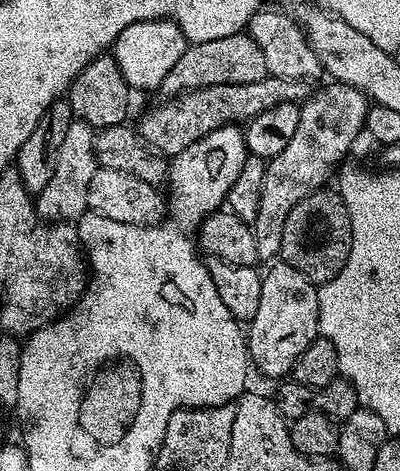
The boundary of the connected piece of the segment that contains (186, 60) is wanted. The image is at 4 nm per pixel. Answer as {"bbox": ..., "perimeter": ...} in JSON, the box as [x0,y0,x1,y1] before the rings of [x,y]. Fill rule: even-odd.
{"bbox":[159,31,269,95],"perimeter":[[[242,31],[235,35],[227,35],[227,39],[211,39],[211,43],[199,43],[182,48],[177,54],[175,67],[167,71],[167,75],[159,83],[162,94],[176,95],[186,93],[189,89],[202,89],[212,85],[238,85],[239,83],[259,83],[259,79],[269,76],[267,71],[267,59],[263,59],[263,51],[259,51],[259,45],[255,39],[249,37],[248,32]]]}

